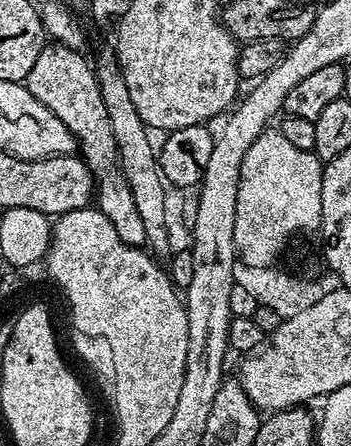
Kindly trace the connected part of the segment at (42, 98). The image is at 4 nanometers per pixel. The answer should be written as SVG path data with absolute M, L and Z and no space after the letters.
M47 43L39 51L39 59L35 59L35 67L31 67L23 84L35 99L39 99L39 103L43 103L43 107L55 111L55 115L63 119L63 127L77 137L80 156L93 172L96 208L111 219L111 227L115 227L125 245L141 247L146 244L143 219L139 211L135 211L131 187L119 164L115 131L111 131L111 119L107 119L103 95L99 95L97 74L90 58L88 61L85 55L66 45Z

